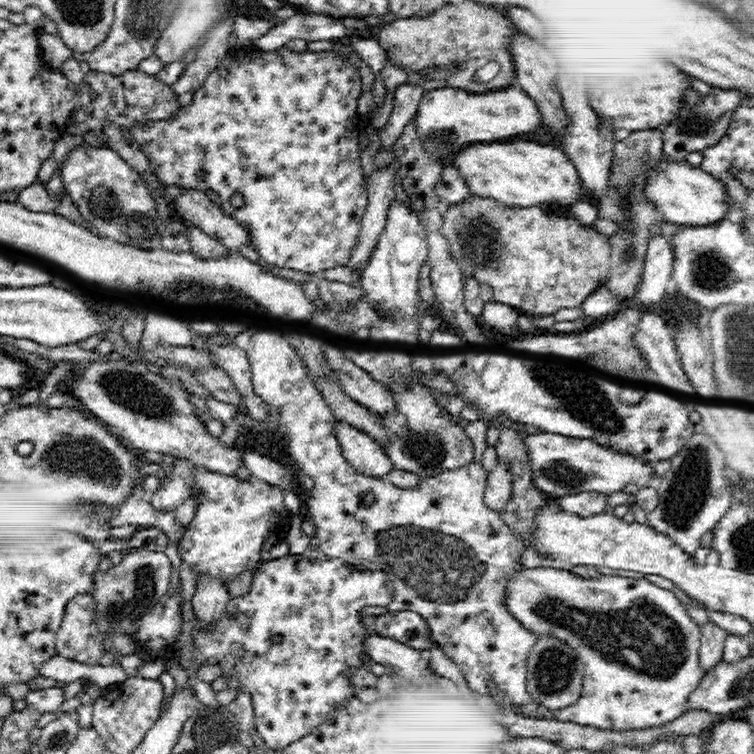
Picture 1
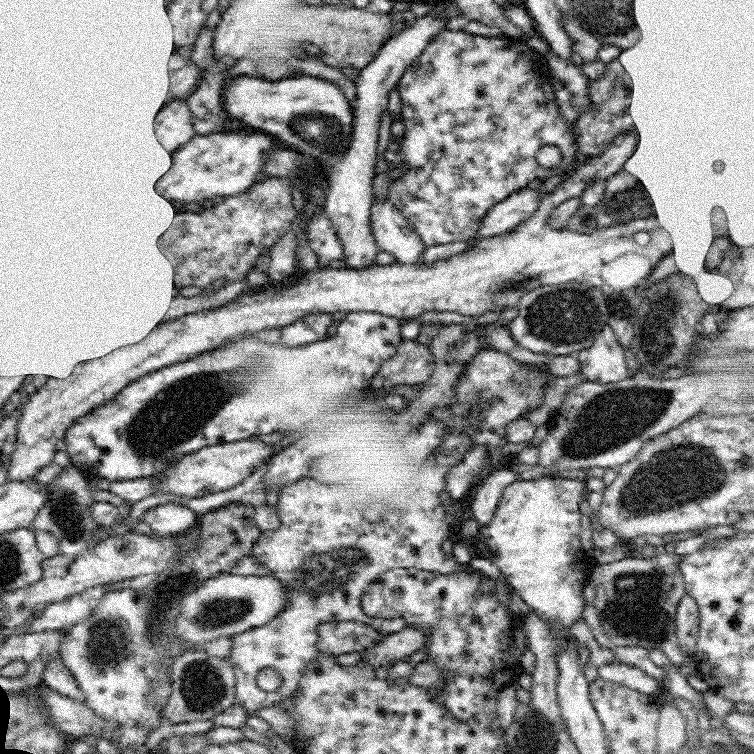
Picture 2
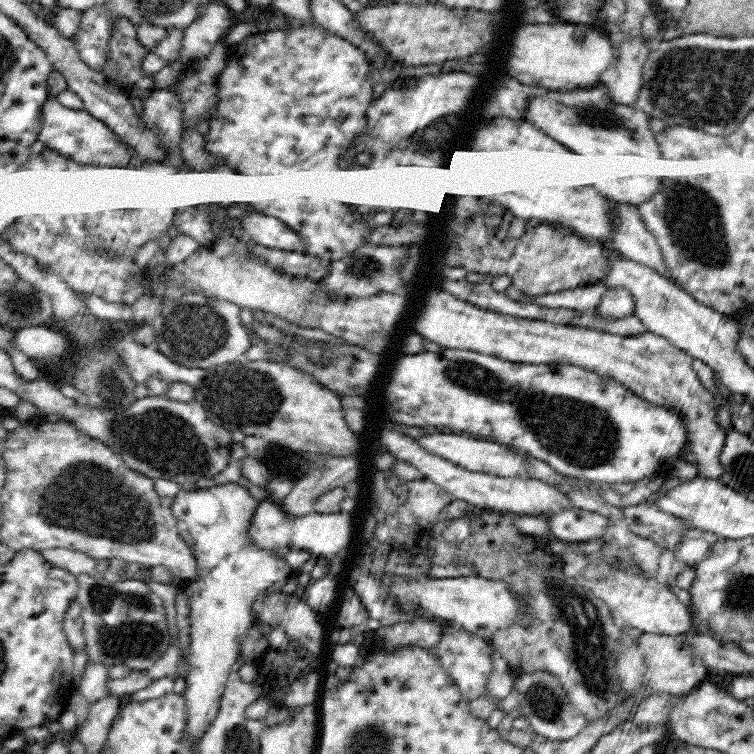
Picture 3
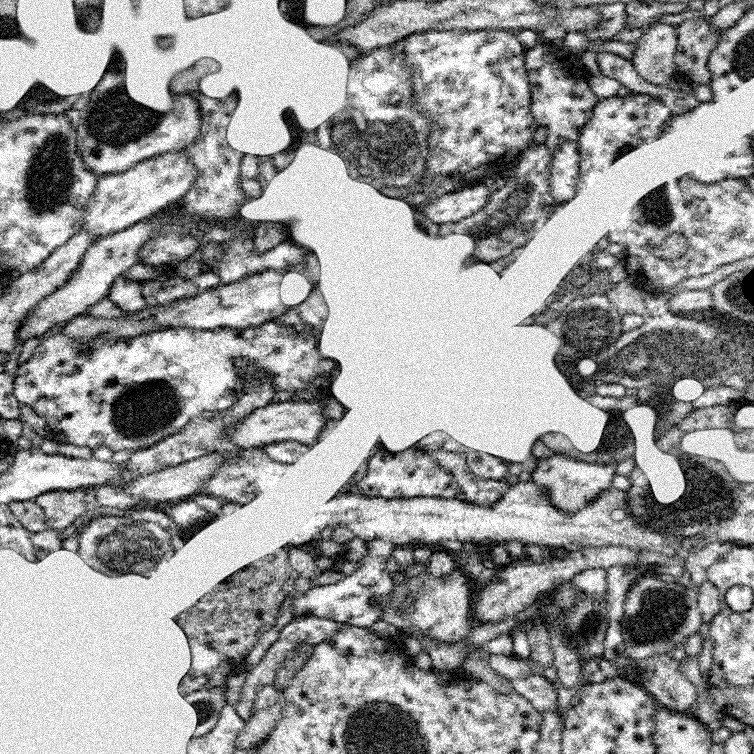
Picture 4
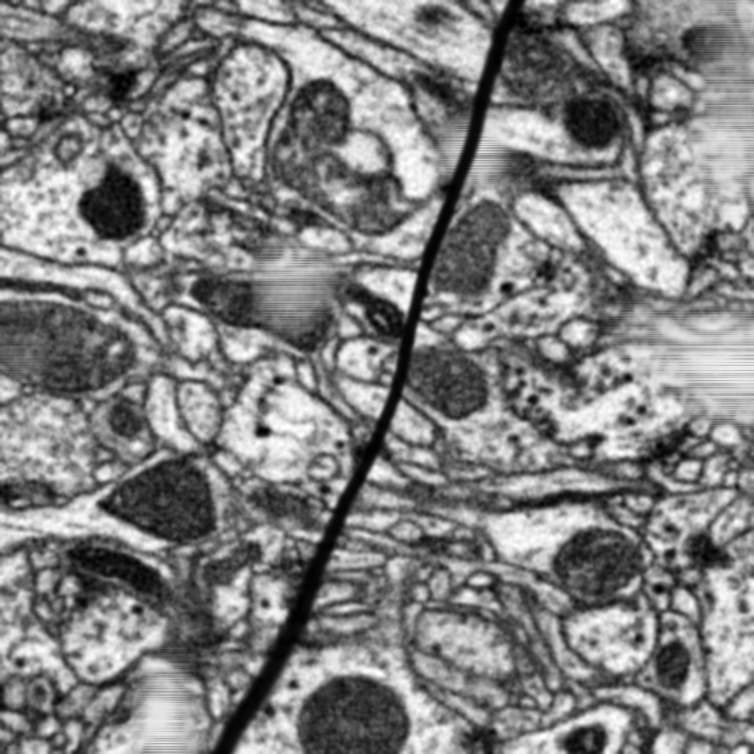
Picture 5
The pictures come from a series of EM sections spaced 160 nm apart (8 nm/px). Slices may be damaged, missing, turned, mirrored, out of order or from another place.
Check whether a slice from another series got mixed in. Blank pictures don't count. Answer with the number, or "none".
none

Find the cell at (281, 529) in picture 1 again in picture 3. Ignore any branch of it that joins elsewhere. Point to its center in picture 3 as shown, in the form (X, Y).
(233, 571)

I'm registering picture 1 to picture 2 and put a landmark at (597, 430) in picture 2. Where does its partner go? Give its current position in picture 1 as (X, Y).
(160, 412)

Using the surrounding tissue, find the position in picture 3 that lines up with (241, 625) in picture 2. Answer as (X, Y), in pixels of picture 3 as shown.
(500, 631)

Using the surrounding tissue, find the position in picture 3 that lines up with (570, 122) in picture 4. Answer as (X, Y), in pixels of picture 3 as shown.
(180, 127)

